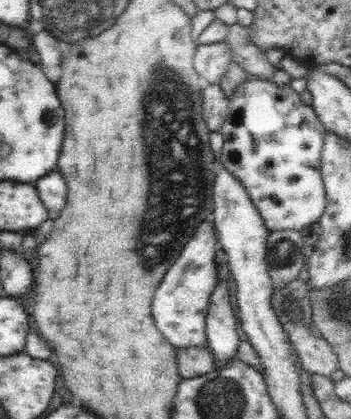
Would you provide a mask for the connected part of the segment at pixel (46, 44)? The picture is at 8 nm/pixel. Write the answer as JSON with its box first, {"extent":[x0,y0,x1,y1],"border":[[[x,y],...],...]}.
{"extent":[29,19,61,82],"border":[[[31,19],[29,23],[31,35],[31,54],[41,64],[43,72],[51,82],[59,82],[61,78],[61,46],[60,40],[48,30],[44,29],[42,22]]]}

